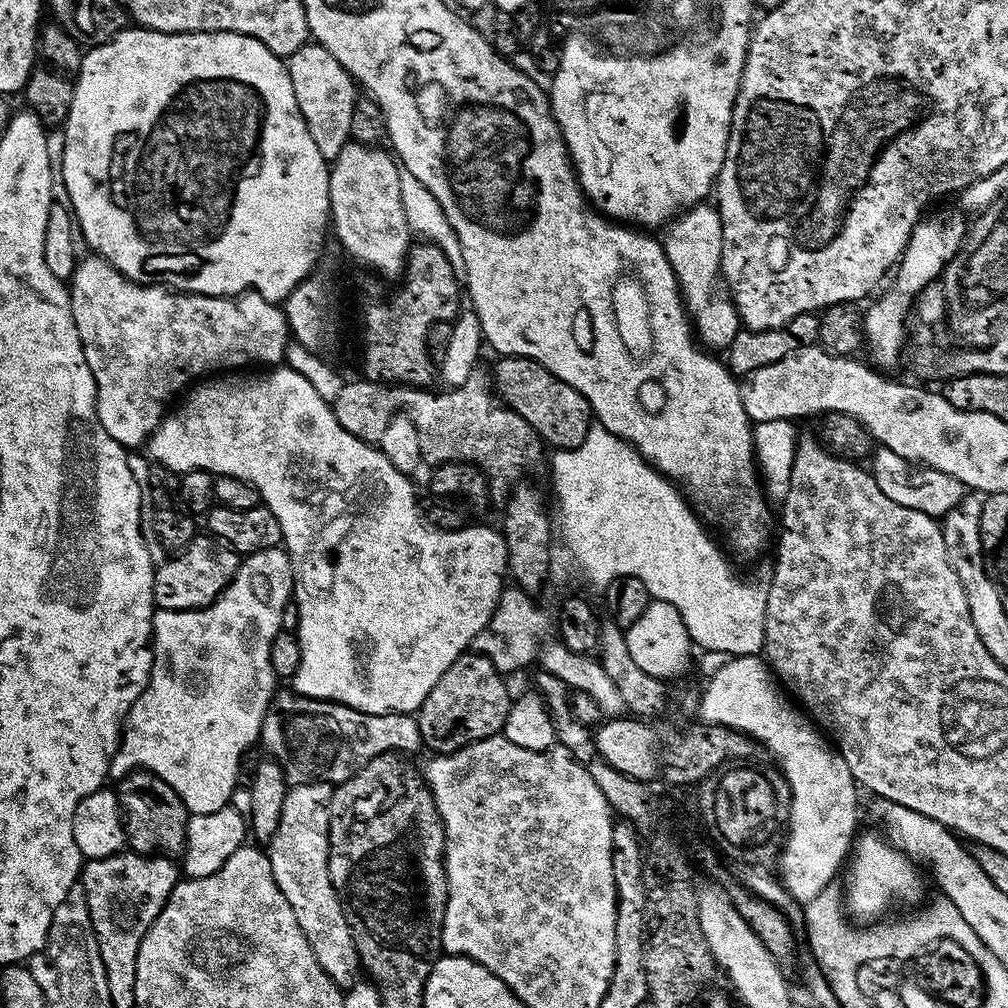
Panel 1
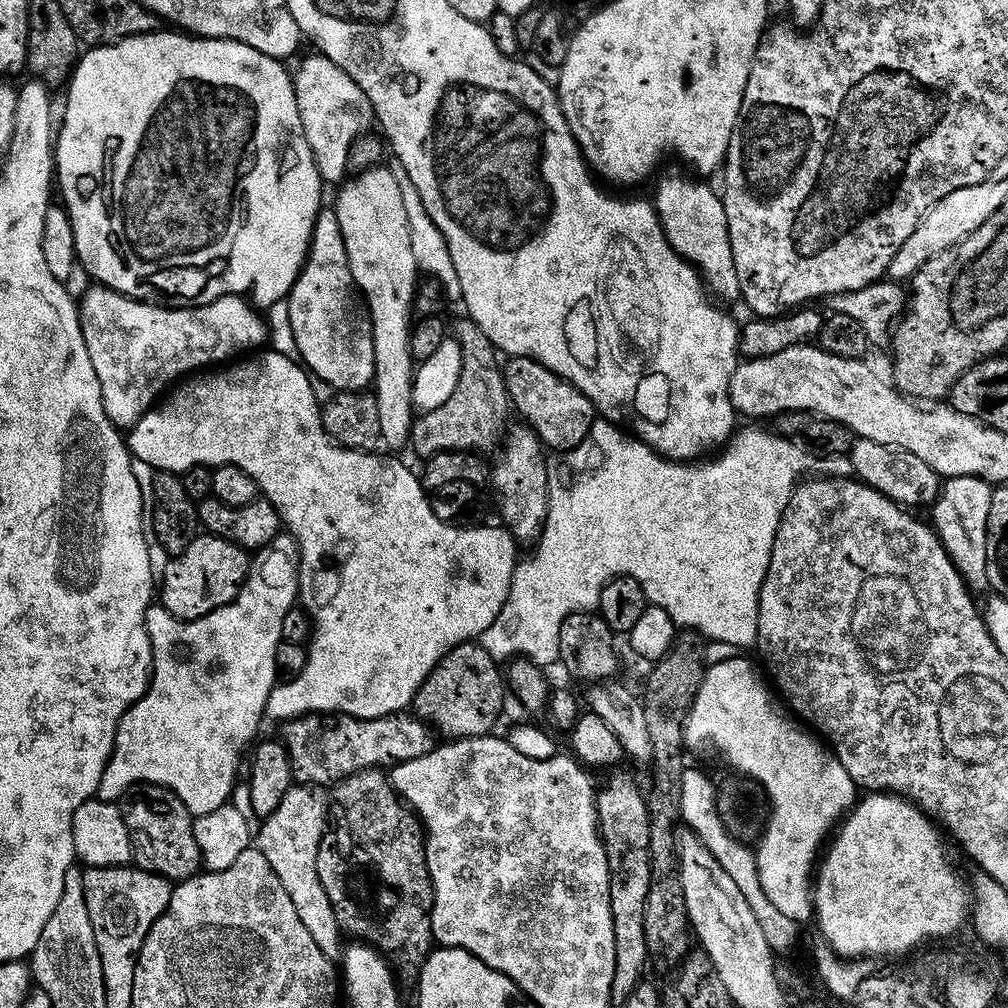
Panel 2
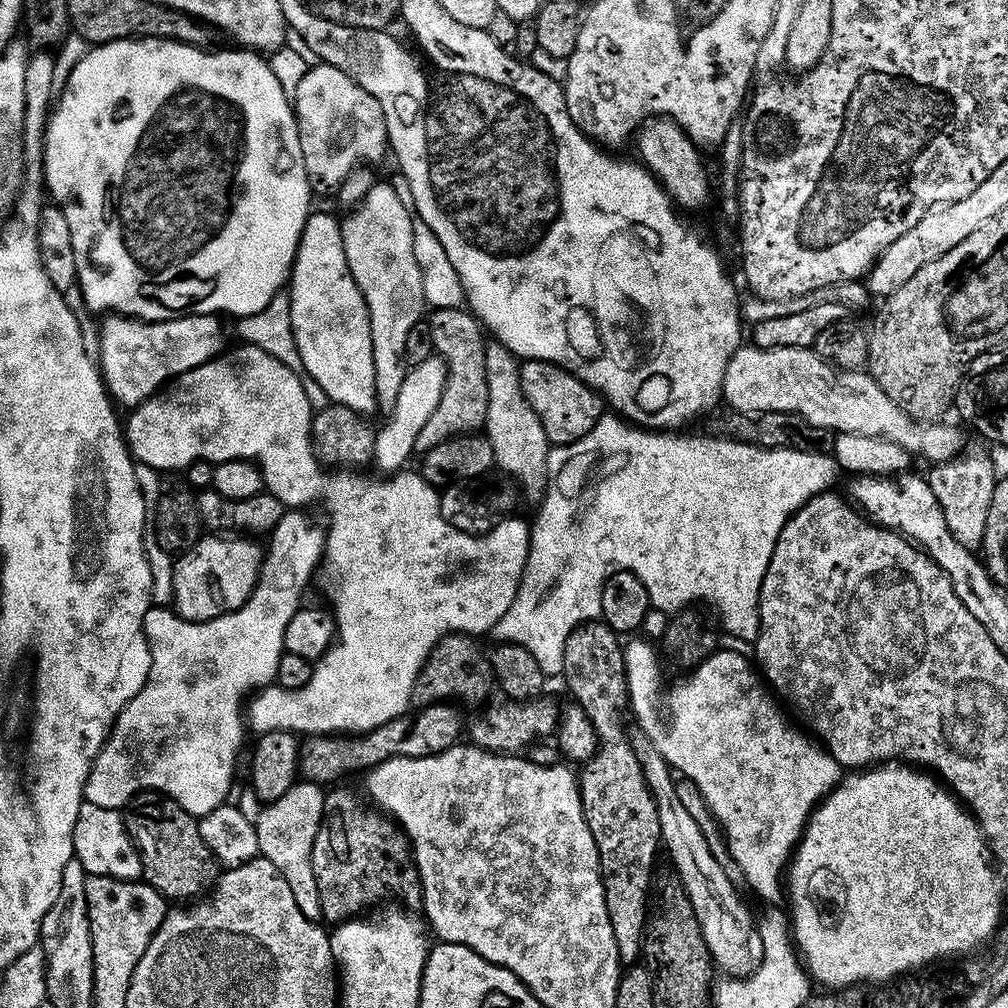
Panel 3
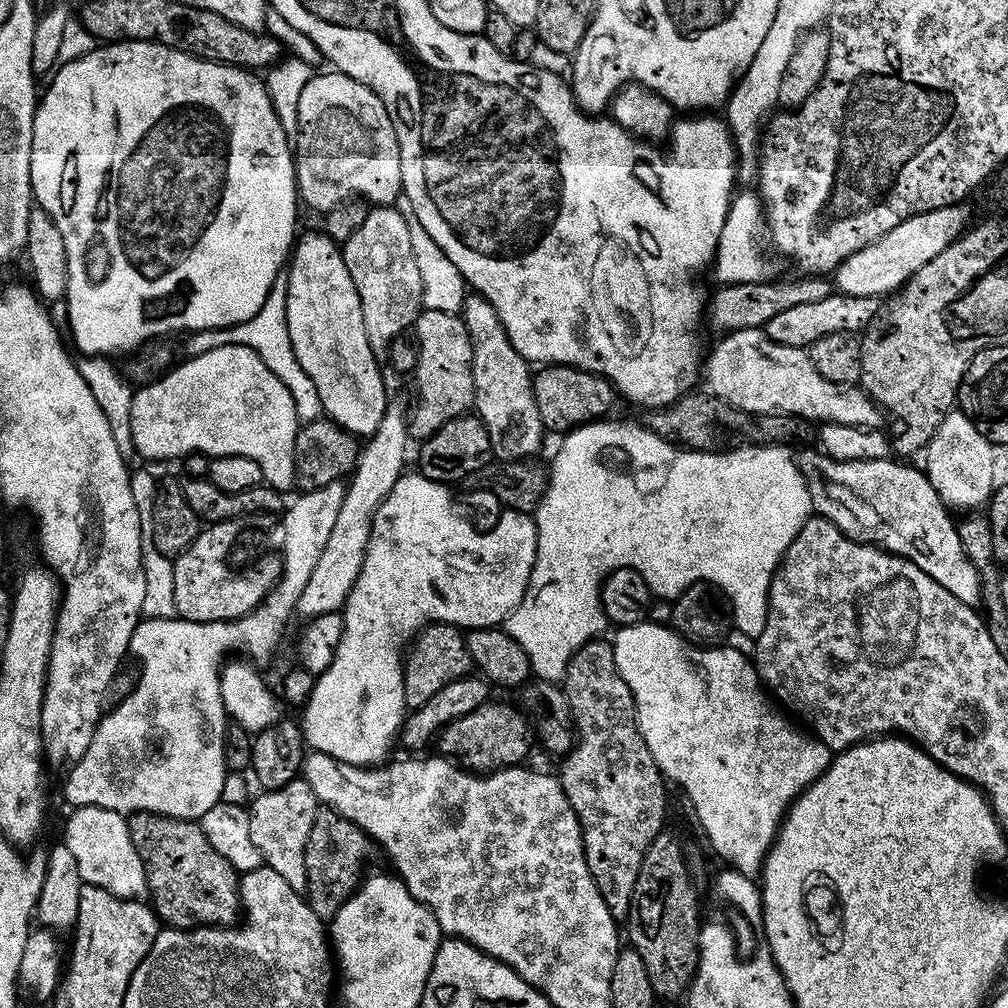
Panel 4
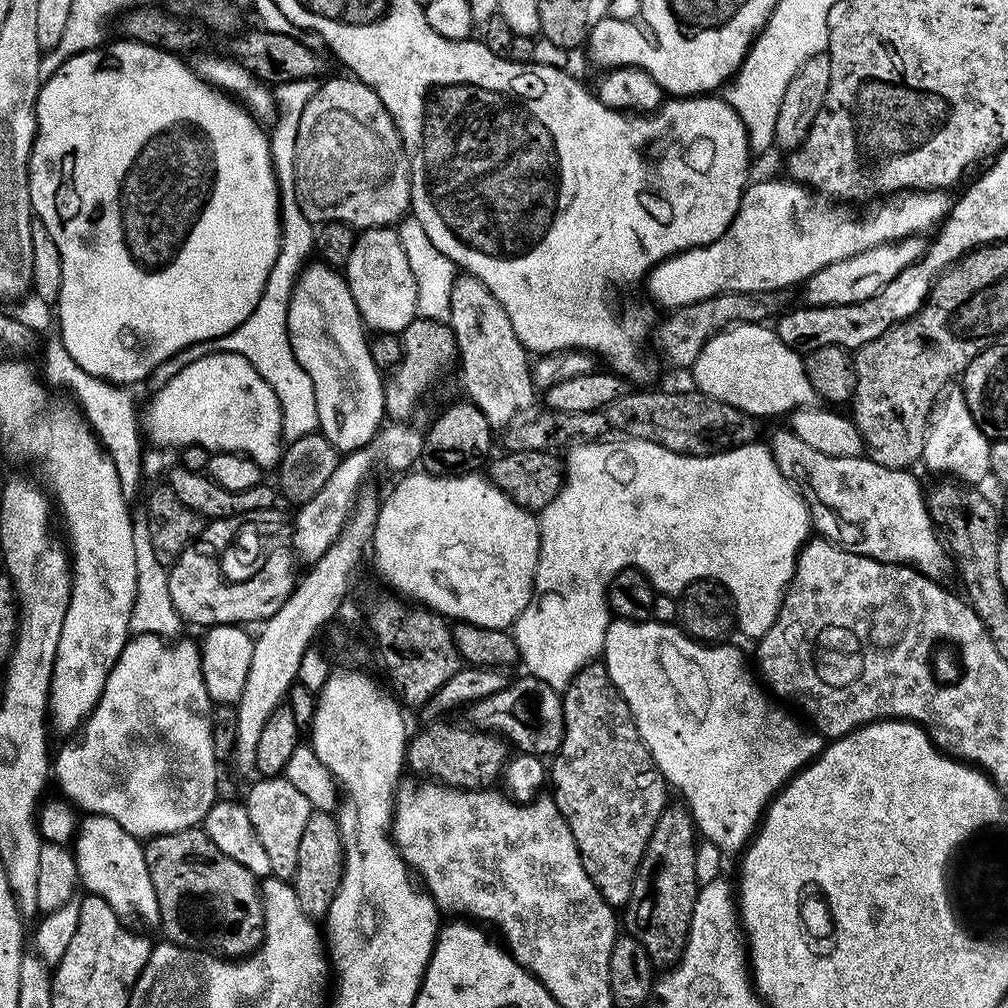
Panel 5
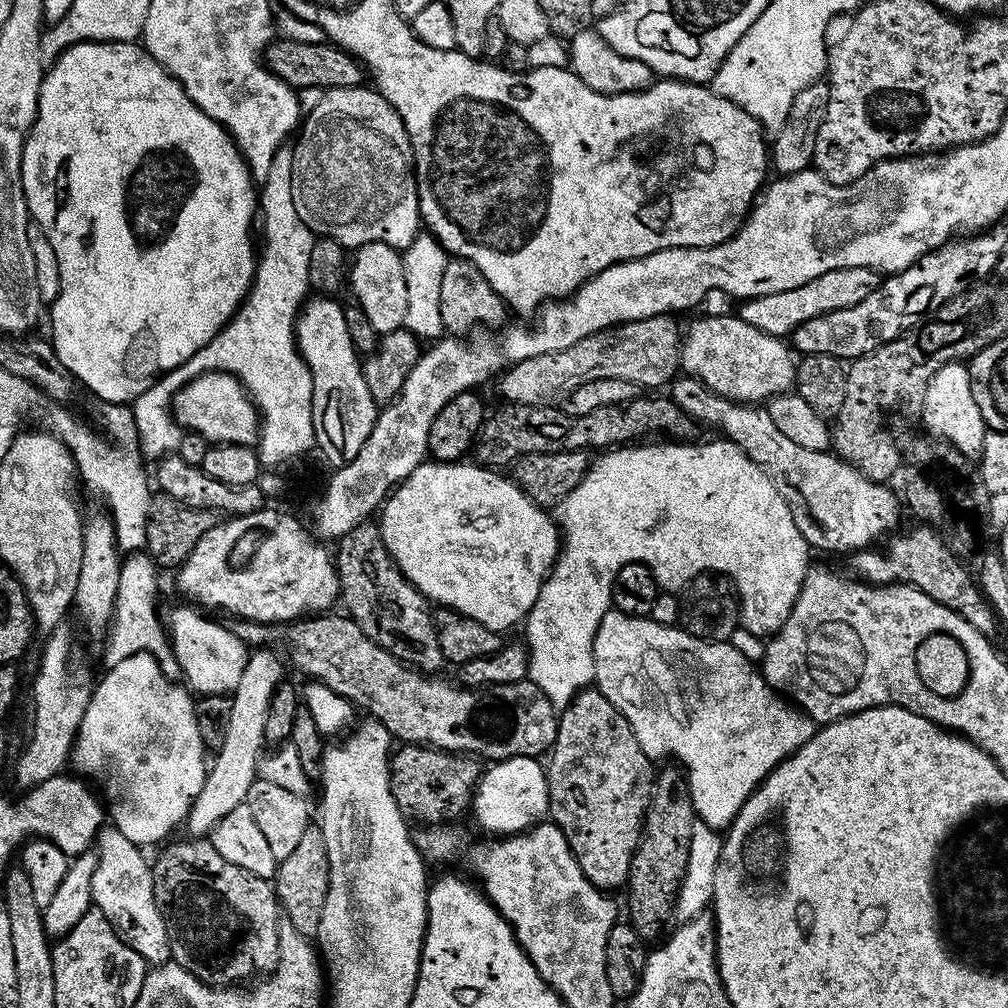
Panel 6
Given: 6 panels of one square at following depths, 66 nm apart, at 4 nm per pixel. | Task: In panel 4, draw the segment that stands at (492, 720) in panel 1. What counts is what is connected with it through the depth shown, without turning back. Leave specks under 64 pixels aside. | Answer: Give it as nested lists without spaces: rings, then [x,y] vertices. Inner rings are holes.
[[[429,624],[420,629],[411,641],[404,660],[404,707],[411,710],[421,708],[442,686],[458,678],[469,675],[474,665],[468,653],[468,642],[465,633],[455,624]]]

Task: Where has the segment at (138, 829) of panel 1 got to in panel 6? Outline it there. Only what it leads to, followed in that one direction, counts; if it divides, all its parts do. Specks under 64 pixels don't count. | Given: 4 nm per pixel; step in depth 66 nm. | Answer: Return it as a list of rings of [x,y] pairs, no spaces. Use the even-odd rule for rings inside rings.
[[[183,839],[177,844],[169,843],[169,848],[151,865],[156,905],[171,921],[168,924],[171,959],[194,973],[202,983],[213,986],[240,986],[257,974],[272,973],[280,957],[282,923],[282,909],[273,881],[258,878],[250,874],[250,870],[234,866],[234,862],[226,862],[226,858],[214,850],[211,839]]]

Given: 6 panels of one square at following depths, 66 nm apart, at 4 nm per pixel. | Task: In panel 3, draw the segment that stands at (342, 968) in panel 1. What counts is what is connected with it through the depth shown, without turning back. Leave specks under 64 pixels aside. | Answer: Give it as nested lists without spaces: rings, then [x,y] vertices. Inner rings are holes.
[[[297,782],[282,798],[273,804],[265,804],[259,810],[260,817],[254,823],[258,834],[260,855],[265,856],[274,866],[278,866],[278,874],[286,878],[290,891],[294,893],[294,902],[298,902],[298,910],[306,914],[306,918],[316,922],[321,919],[320,899],[318,898],[318,882],[314,882],[314,866],[312,851],[314,838],[324,822],[324,798],[326,792],[319,784]]]

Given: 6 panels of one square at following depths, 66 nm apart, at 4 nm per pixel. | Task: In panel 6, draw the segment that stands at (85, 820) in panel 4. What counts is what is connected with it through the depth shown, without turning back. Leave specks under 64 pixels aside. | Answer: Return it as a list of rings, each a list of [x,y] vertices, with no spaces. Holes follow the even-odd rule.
[[[104,826],[94,841],[96,865],[92,879],[92,902],[106,914],[112,928],[149,965],[169,959],[168,924],[154,898],[150,860],[143,856],[141,845],[130,842],[114,826]]]

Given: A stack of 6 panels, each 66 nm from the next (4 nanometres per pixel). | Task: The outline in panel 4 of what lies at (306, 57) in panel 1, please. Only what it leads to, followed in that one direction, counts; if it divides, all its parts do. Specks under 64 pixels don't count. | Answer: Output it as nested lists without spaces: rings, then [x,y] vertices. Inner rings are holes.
[[[327,71],[314,74],[302,86],[296,107],[296,190],[303,207],[325,214],[356,197],[376,206],[395,205],[402,196],[402,162],[386,106],[362,82]]]

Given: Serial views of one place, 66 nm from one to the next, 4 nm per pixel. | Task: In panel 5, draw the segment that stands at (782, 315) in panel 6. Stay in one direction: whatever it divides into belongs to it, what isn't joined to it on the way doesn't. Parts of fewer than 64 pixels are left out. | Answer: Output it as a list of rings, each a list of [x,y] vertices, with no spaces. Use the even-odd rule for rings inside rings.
[[[909,238],[890,244],[880,244],[877,248],[871,248],[862,254],[851,256],[842,262],[834,262],[818,270],[803,287],[803,303],[814,307],[832,307],[870,299],[876,292],[881,292],[902,270],[906,270],[906,266],[910,266],[924,255],[926,244],[920,240],[923,239]]]

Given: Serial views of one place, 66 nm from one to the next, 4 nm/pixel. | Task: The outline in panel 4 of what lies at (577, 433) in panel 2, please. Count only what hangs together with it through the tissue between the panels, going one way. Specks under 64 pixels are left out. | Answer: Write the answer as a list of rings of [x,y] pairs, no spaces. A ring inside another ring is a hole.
[[[553,364],[539,369],[532,378],[532,393],[545,429],[552,428],[559,434],[594,420],[607,417],[618,393],[604,376],[569,368],[567,364]]]

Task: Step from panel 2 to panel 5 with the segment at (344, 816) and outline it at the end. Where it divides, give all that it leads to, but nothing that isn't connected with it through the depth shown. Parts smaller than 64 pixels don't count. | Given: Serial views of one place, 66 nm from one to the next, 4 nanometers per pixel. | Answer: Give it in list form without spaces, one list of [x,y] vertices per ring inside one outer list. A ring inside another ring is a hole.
[[[313,810],[310,818],[306,818],[306,830],[302,830],[302,842],[298,842],[298,866],[290,881],[296,890],[298,902],[307,916],[313,918],[327,917],[330,902],[340,885],[340,875],[344,872],[344,848],[340,844],[340,829],[336,826],[335,815],[331,812]]]

